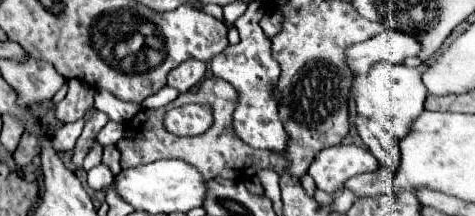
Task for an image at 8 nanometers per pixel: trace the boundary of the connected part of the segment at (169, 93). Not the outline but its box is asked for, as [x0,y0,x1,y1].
[141,86,179,108]

